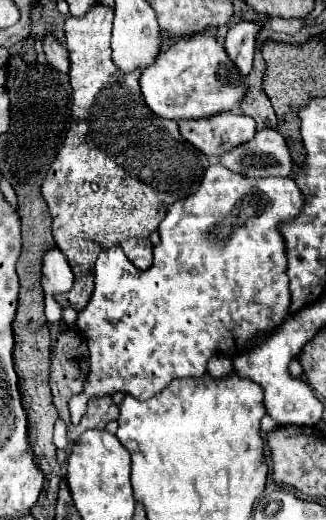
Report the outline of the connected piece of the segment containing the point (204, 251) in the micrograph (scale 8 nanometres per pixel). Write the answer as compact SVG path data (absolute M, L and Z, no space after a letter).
M211 164L205 170L199 190L169 206L163 222L159 224L161 244L155 246L155 250L153 250L155 258L153 258L153 264L149 270L139 270L139 268L131 266L129 260L125 258L123 250L119 250L119 248L103 250L95 262L95 290L93 290L91 300L85 306L85 310L81 310L77 316L77 328L89 346L89 374L87 374L83 392L69 400L71 420L79 422L83 418L83 414L87 412L87 402L91 398L113 396L115 392L123 392L123 394L131 394L133 398L139 398L139 400L149 400L155 394L159 394L175 378L201 378L207 370L207 362L211 356L215 356L215 354L223 354L227 358L239 356L243 352L249 352L251 346L261 336L271 336L273 332L277 332L277 328L287 318L289 306L291 306L291 290L289 290L289 278L287 278L287 246L279 232L279 226L283 222L289 222L291 218L297 218L299 212L303 210L303 204L305 204L303 192L297 188L293 178L247 178L247 176L231 172L223 164Z

